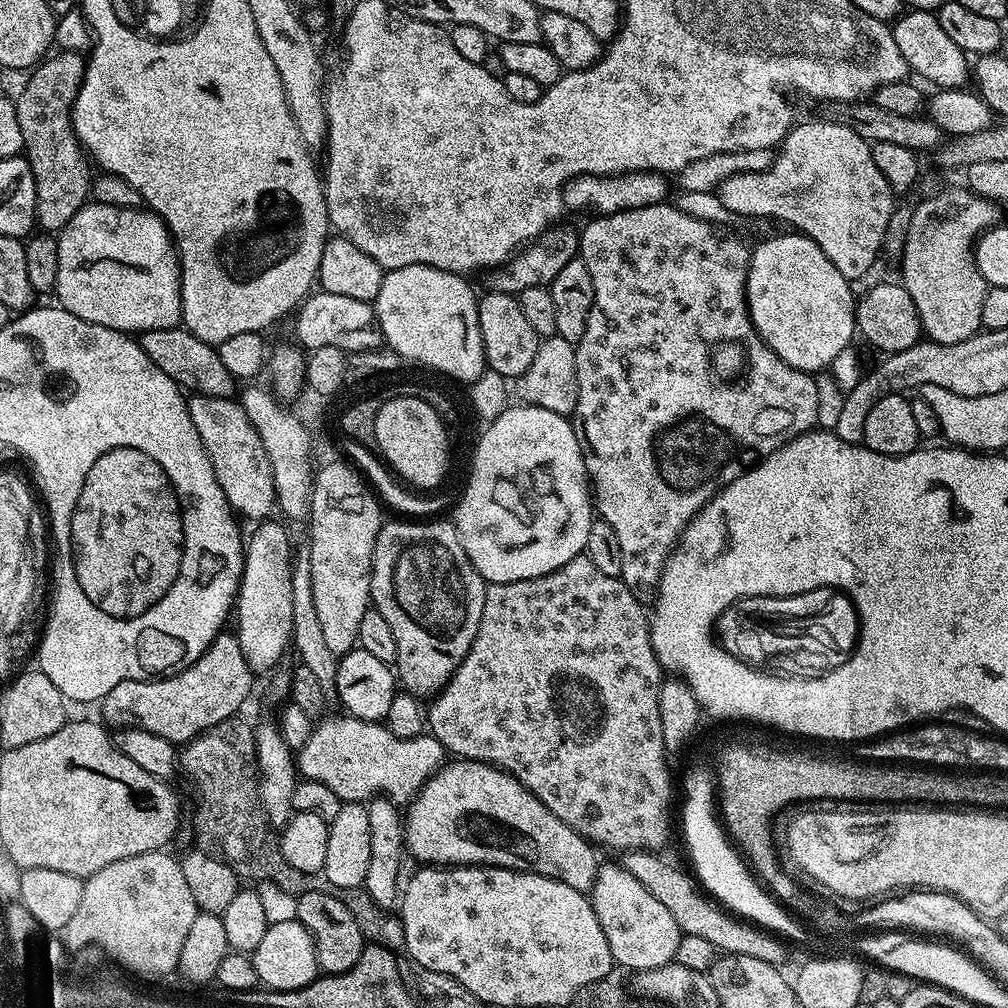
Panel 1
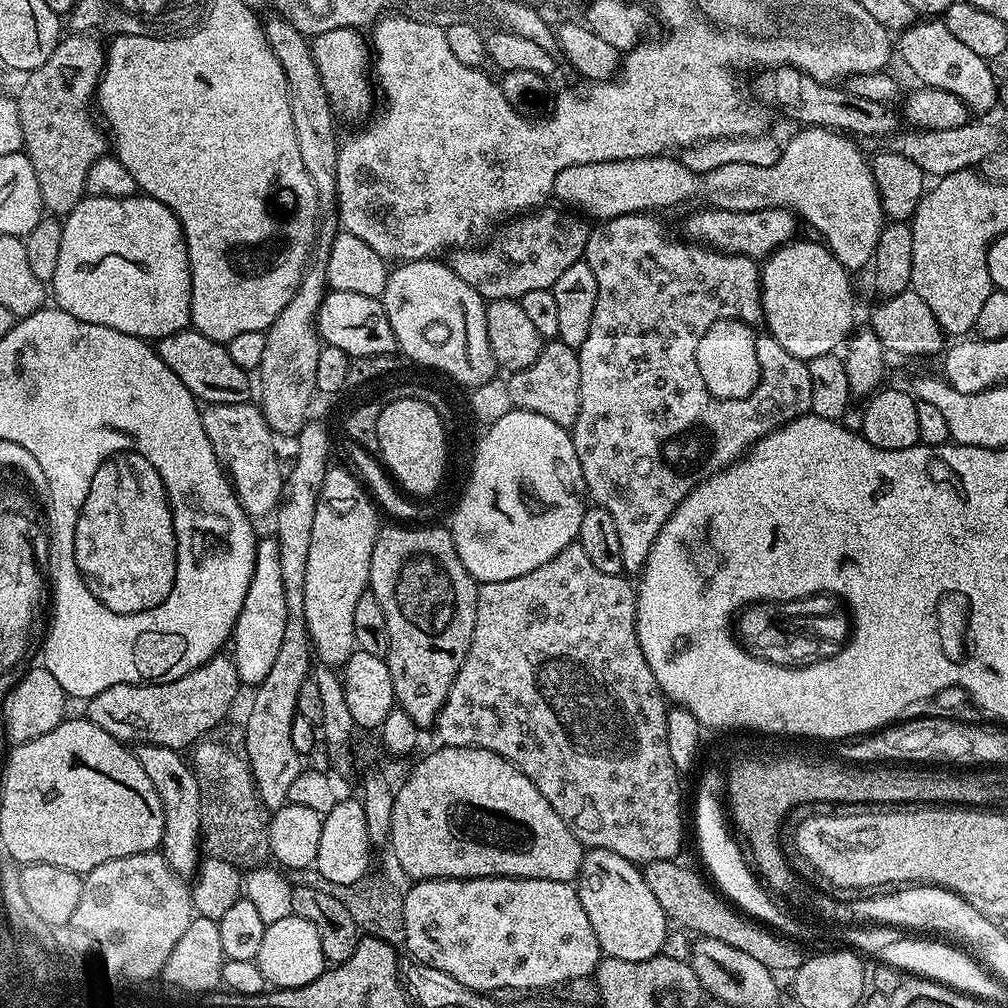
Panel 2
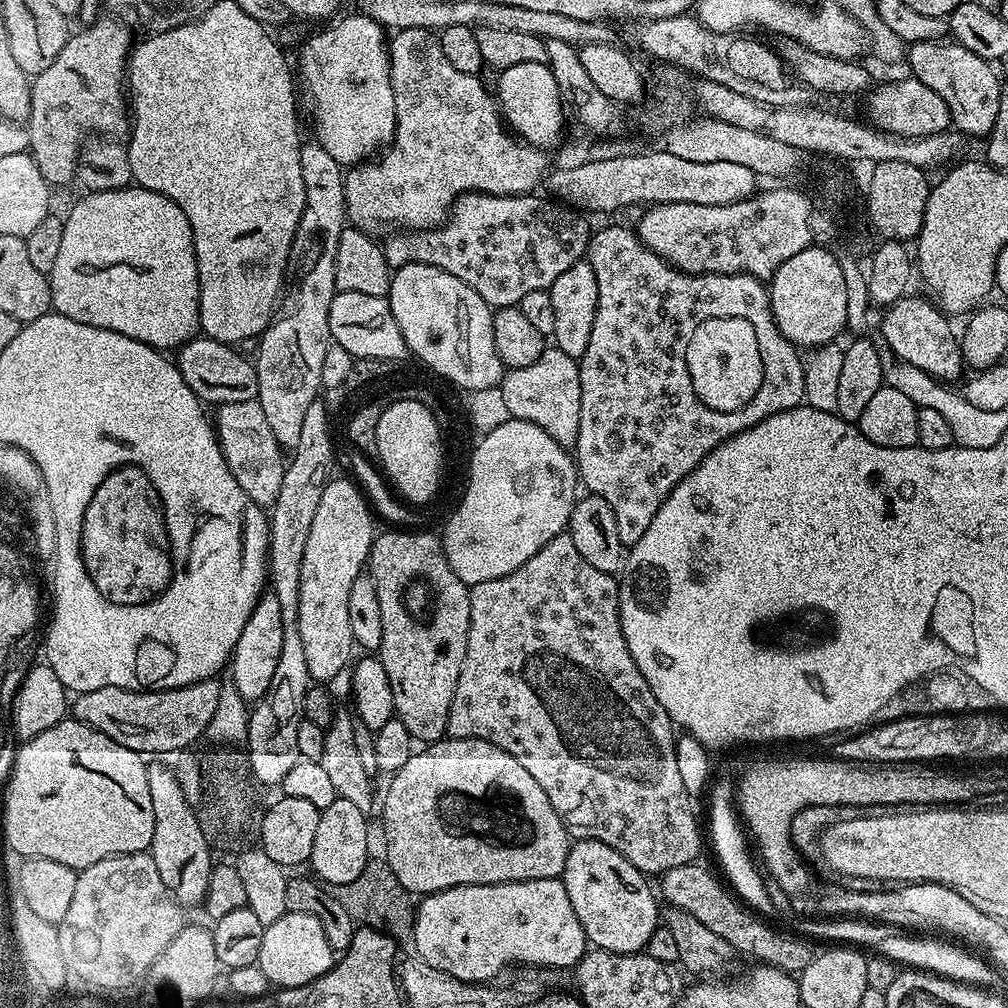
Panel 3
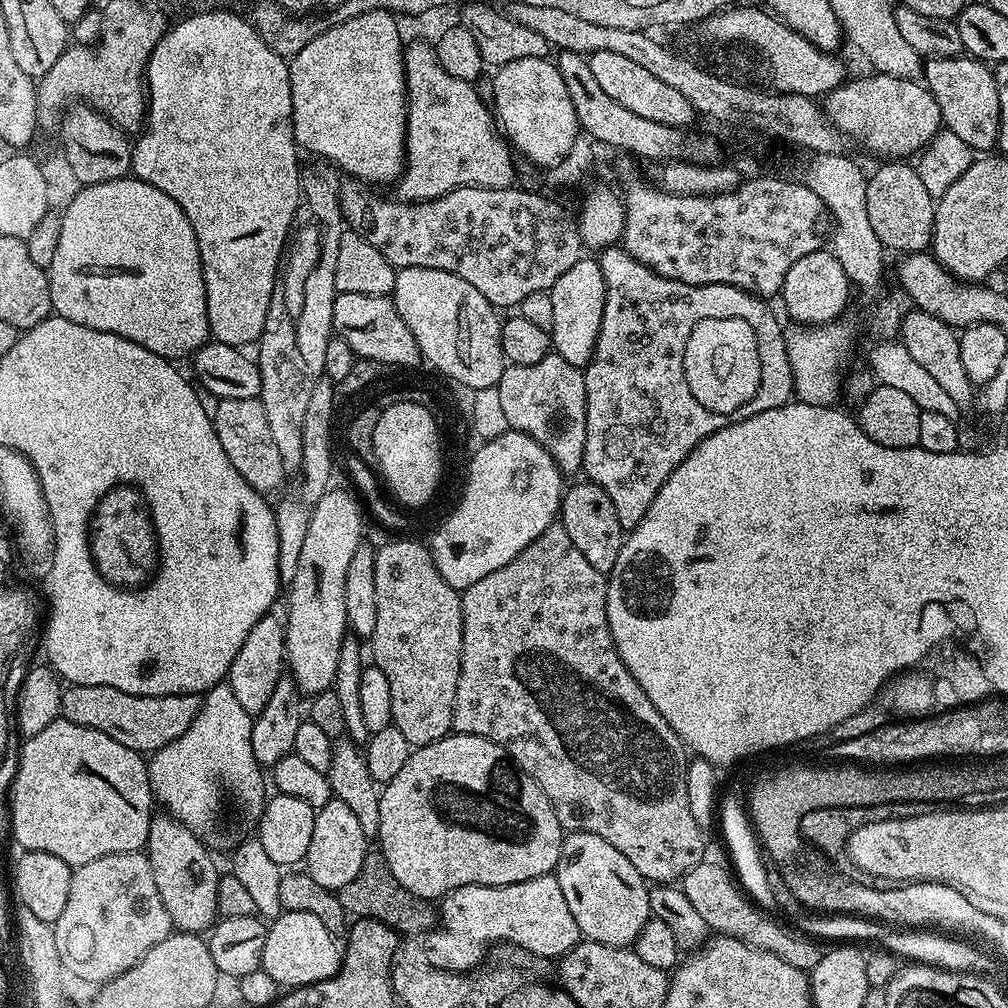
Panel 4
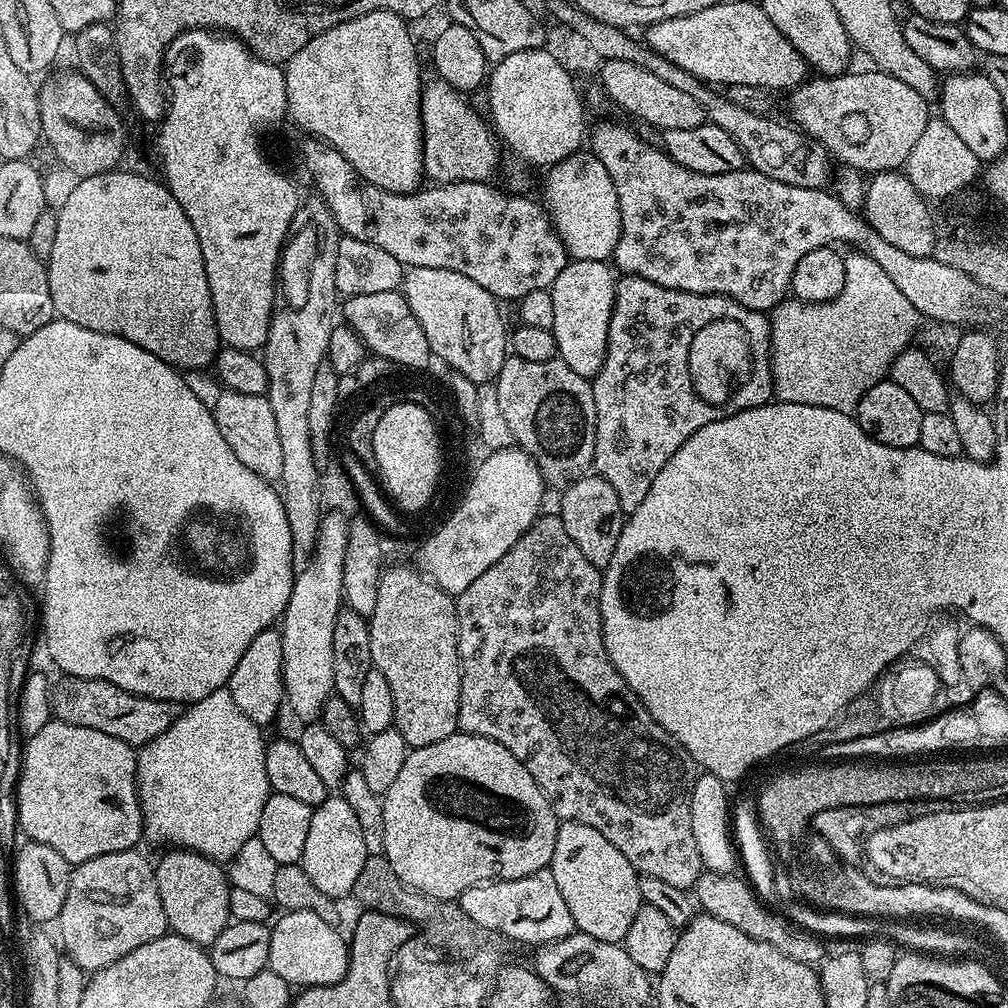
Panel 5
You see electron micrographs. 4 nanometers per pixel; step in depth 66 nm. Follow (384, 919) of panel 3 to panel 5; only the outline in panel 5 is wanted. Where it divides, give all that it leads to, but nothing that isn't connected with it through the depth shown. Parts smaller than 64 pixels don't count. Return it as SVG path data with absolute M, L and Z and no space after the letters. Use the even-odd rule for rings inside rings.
M369 856L366 866L362 866L362 874L358 874L358 882L354 882L351 895L356 896L361 909L378 914L390 914L394 918L404 920L419 931L421 928L436 944L449 944L452 948L462 948L458 950L474 950L470 948L476 948L479 944L481 946L485 939L485 929L474 923L462 911L457 901L439 900L406 887L402 878L394 874L394 866L390 866L385 856Z

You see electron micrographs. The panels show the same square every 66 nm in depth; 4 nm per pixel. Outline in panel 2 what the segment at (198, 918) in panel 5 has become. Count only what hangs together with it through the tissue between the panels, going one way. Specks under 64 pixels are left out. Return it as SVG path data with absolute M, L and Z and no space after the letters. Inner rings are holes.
M141 744L135 749L138 762L146 774L150 774L150 782L158 790L164 803L164 829L159 851L166 858L173 872L181 878L192 878L202 859L200 842L200 791L196 776L192 773L189 761L184 760L179 751L157 744Z

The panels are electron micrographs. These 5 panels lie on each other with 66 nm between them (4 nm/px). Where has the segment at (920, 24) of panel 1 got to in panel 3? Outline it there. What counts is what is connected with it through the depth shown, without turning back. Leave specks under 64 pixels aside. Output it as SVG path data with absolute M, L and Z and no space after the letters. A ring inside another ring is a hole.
M930 40L913 43L906 52L906 64L912 67L911 75L921 80L934 94L939 94L952 115L952 123L955 131L963 132L965 137L987 137L991 133L998 118L998 102L1000 101L1001 77L992 76L993 65L967 50L964 46L953 40Z

